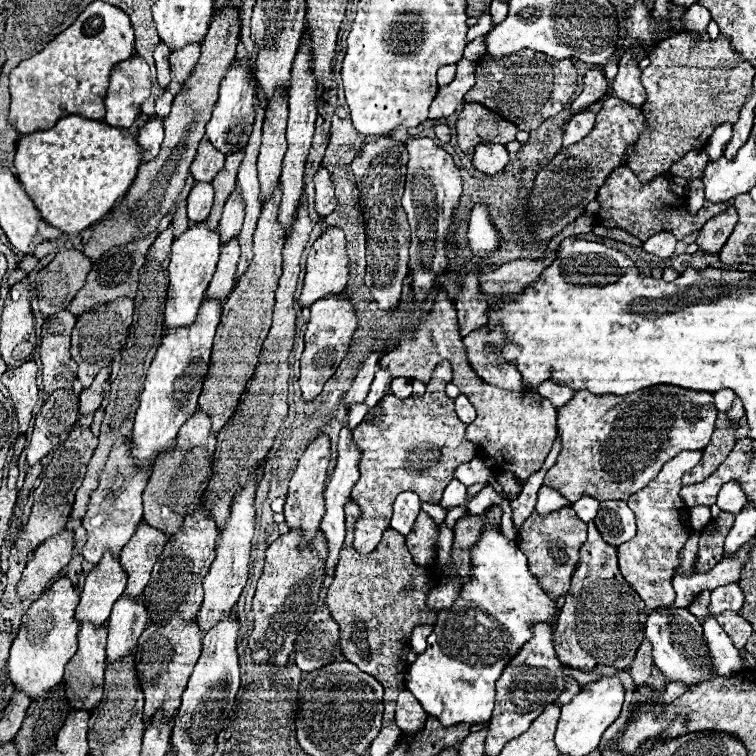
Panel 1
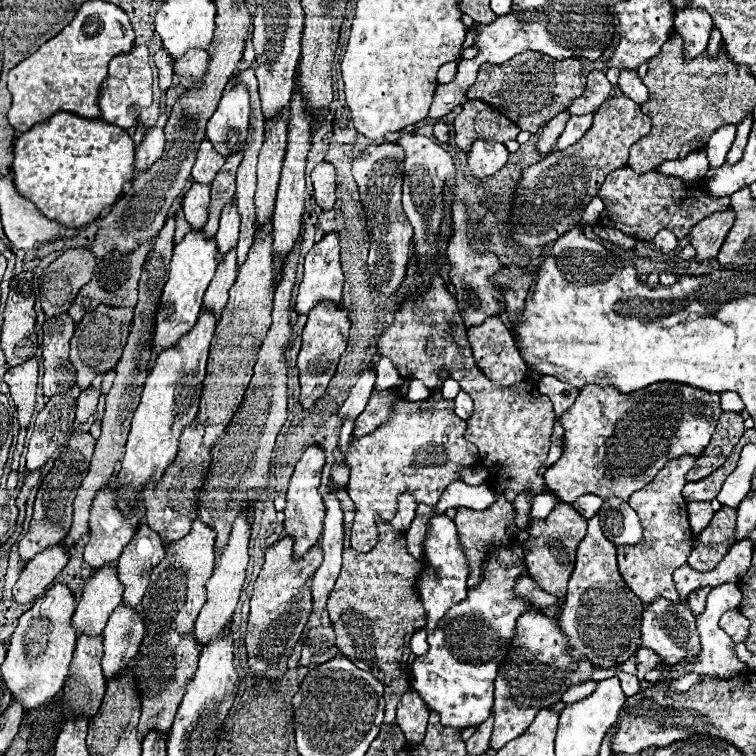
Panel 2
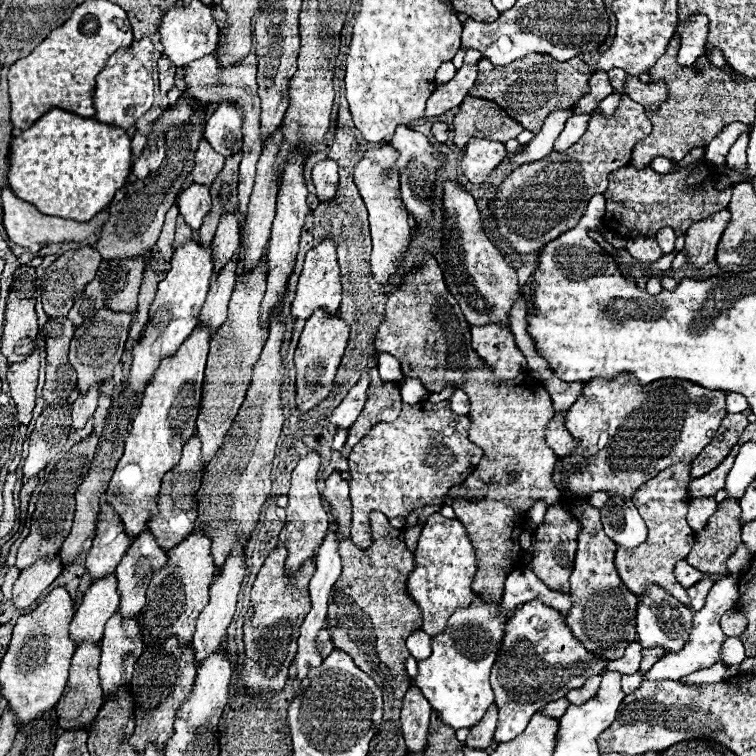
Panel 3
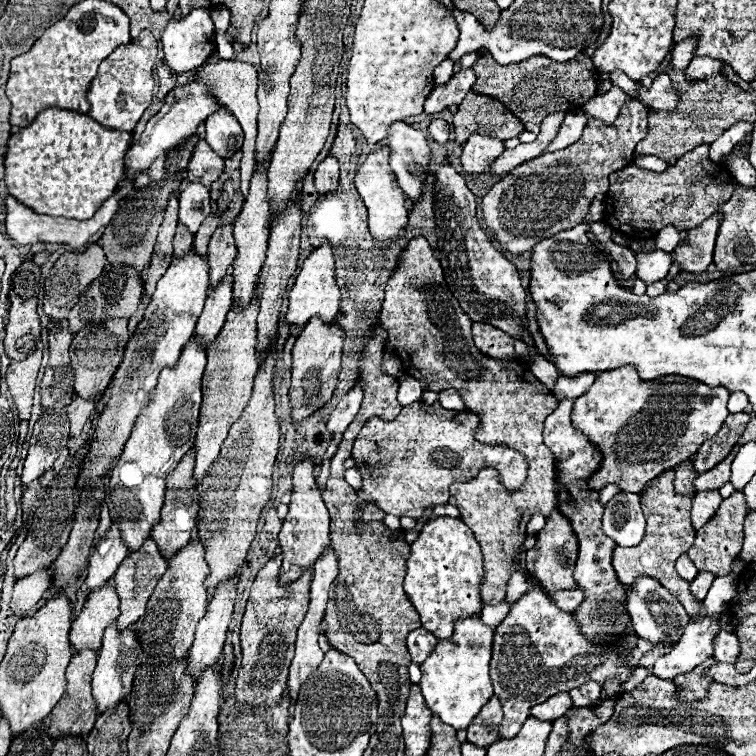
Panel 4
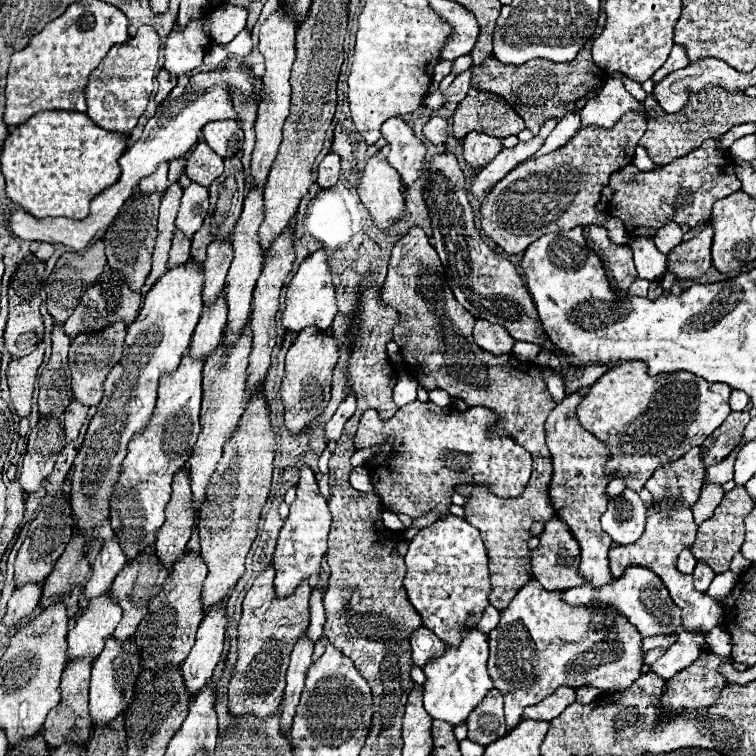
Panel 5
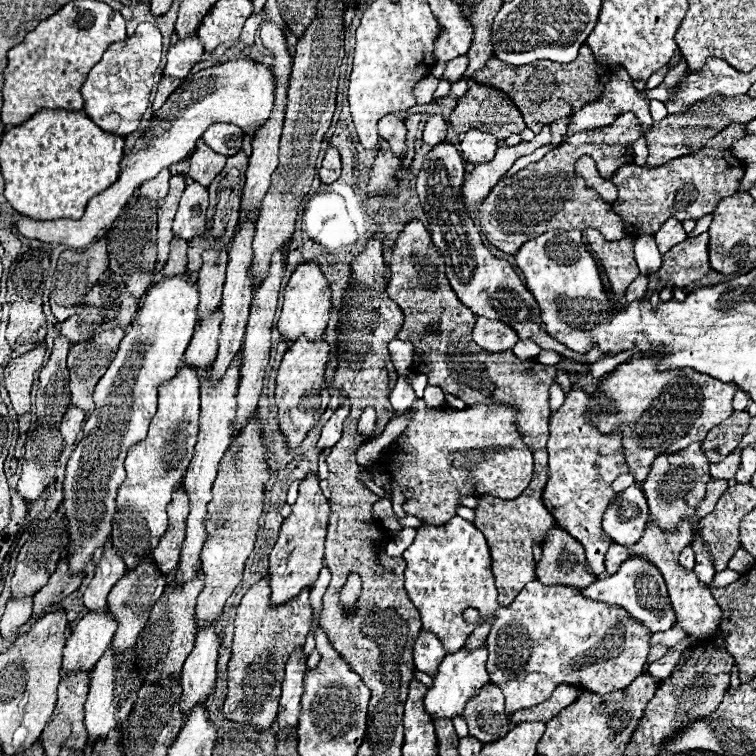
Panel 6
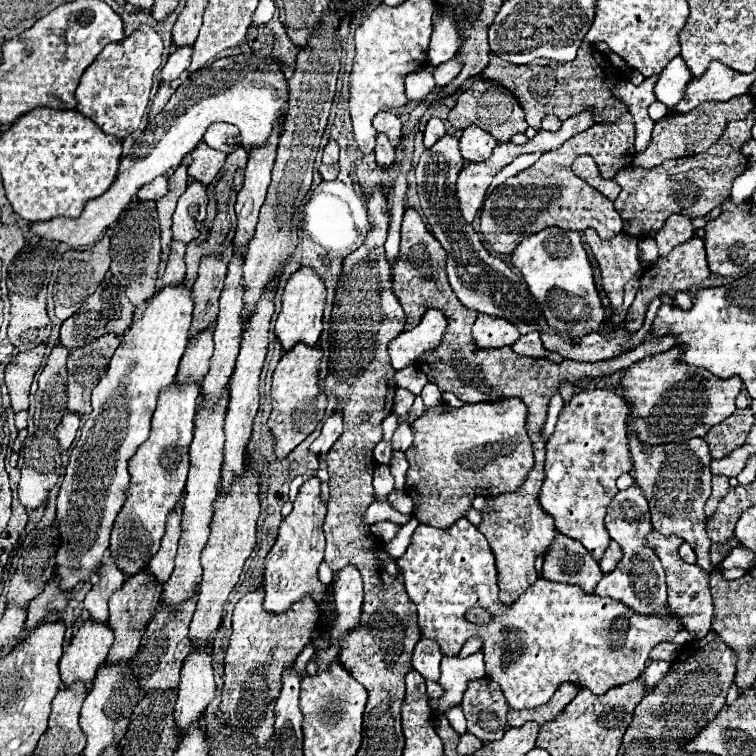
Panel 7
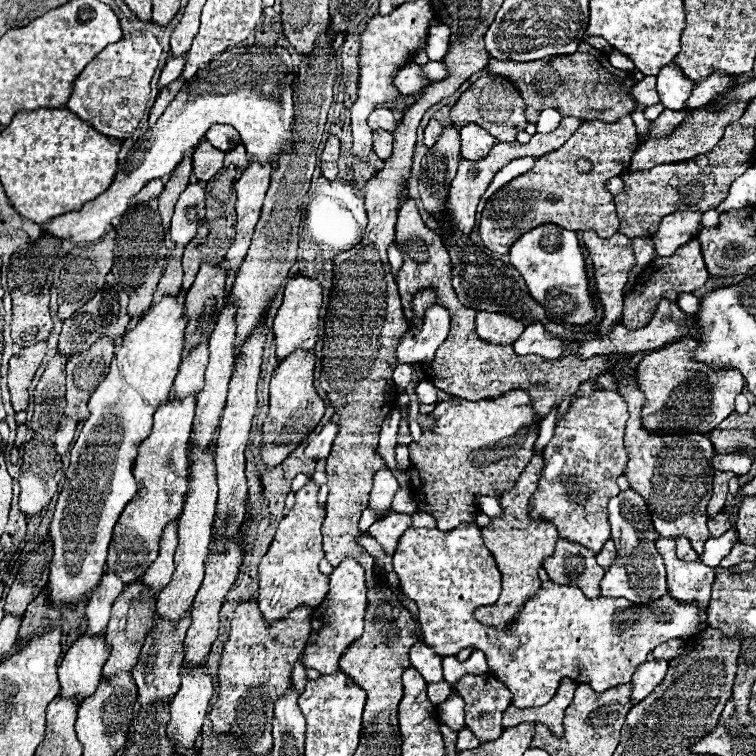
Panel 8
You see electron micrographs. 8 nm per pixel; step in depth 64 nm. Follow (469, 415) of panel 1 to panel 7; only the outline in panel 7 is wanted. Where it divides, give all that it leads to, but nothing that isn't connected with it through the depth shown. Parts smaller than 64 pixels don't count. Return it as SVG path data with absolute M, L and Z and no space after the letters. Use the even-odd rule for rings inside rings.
M426 384L424 390L422 390L422 400L424 400L424 406L432 408L432 406L440 406L442 404L442 392L436 388L436 384Z

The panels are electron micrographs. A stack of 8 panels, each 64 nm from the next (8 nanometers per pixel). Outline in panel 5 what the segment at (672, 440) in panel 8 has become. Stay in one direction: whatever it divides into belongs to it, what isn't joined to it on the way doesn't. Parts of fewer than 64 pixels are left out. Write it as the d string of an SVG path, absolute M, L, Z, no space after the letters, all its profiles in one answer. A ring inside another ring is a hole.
M692 448L680 460L664 464L654 476L646 482L646 490L654 496L656 502L670 498L680 500L692 506L700 494L706 468L700 460L700 450ZM698 562L696 568L694 568L694 588L696 588L698 592L706 592L706 590L708 590L708 584L712 582L714 576L716 576L716 574L712 572L710 566Z

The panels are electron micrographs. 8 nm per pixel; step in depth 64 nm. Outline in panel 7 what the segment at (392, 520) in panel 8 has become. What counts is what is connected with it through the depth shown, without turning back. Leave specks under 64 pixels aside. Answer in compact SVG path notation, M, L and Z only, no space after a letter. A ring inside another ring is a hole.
M376 522L376 524L372 524L372 534L376 534L380 540L384 540L384 542L390 542L394 536L396 536L396 532L400 530L400 524L394 524L394 522Z

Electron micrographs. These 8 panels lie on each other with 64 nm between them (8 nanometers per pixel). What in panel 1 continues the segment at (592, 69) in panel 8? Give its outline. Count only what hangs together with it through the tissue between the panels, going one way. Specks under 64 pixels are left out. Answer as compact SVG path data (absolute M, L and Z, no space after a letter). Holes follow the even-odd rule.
M524 50L524 52L516 52L512 56L502 56L500 60L492 60L492 56L482 56L476 66L476 86L470 92L466 92L464 100L470 104L482 104L488 110L496 112L498 116L502 116L504 120L516 124L520 130L532 132L544 120L548 120L550 116L556 116L558 112L564 110L564 106L574 98L576 84L578 84L578 72L576 72L572 60L568 60L568 58L556 60L544 52Z

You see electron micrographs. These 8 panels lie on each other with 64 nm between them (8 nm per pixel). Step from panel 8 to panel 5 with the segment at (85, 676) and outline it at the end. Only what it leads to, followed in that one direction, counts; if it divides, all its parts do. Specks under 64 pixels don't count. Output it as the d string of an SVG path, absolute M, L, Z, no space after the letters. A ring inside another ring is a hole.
M110 592L88 602L84 614L68 632L68 660L84 656L96 658L104 648L104 640L114 632L120 618L120 606L116 600L112 600Z

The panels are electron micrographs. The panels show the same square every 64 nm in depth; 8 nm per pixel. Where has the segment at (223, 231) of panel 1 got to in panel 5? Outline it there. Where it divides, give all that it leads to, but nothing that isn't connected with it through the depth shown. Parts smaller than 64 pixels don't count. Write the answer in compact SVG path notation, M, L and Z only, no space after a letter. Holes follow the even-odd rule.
M212 240L208 244L208 256L204 262L204 304L214 302L220 296L220 290L226 282L226 272L232 262L232 242L230 240Z

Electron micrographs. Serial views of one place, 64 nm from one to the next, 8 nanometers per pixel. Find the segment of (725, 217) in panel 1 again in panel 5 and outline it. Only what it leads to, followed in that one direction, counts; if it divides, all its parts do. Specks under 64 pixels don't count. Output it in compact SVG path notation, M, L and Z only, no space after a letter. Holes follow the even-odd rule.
M708 224L702 232L698 232L698 236L672 248L672 252L668 252L668 270L674 272L678 280L702 276L712 266L712 236L714 232Z

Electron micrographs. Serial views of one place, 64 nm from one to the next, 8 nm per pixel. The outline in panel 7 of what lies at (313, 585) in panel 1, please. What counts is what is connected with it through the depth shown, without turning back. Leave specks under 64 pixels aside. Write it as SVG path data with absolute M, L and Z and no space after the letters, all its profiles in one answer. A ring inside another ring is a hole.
M264 586L248 592L234 608L232 636L224 660L224 690L216 716L222 724L238 726L252 734L258 746L272 740L274 704L282 690L282 672L290 666L302 648L310 642L312 630L318 626L318 604L312 598L298 600L292 608L270 614L262 606Z

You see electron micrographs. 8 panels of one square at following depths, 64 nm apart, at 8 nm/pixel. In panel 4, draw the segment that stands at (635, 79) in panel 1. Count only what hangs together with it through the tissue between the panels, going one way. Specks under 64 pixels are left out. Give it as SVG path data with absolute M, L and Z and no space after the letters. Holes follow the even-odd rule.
M662 76L654 78L650 88L644 88L638 82L638 94L632 96L632 98L640 100L644 106L656 108L656 110L672 110L678 104L678 94L672 88L670 78L662 78Z

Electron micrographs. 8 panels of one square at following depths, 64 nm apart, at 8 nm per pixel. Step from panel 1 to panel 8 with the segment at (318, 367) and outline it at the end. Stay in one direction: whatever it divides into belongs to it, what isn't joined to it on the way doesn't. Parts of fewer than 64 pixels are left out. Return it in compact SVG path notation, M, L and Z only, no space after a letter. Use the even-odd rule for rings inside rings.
M298 348L290 356L286 356L274 370L270 382L270 410L264 422L264 448L262 458L272 468L286 460L294 448L306 440L306 436L318 426L324 416L324 400L314 390L314 364L316 356L312 350Z

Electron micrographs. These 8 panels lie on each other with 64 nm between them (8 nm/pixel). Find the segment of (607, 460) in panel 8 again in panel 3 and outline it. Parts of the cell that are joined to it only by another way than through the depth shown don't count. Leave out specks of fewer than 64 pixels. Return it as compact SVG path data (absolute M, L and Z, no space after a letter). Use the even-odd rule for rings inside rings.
M564 414L554 416L554 418L552 418L552 424L548 424L546 444L548 444L558 456L566 456L572 448L576 448L576 440L572 440L572 436L568 434L568 430L566 430L566 426L564 426ZM564 498L562 504L572 510L572 514L582 522L578 536L578 552L574 560L574 572L570 576L572 608L568 610L566 624L572 628L576 640L588 648L588 652L598 654L602 660L618 660L624 656L632 642L638 642L636 634L636 608L638 596L632 594L620 580L614 566L616 544L608 540L600 524L600 510L586 504L584 498Z

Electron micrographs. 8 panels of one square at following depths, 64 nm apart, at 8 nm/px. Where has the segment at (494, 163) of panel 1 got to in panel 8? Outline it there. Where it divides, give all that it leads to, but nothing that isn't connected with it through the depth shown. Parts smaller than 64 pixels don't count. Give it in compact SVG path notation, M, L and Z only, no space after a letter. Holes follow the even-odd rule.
M478 124L460 128L460 148L466 160L480 160L480 156L488 156L492 144L496 144L496 138Z

